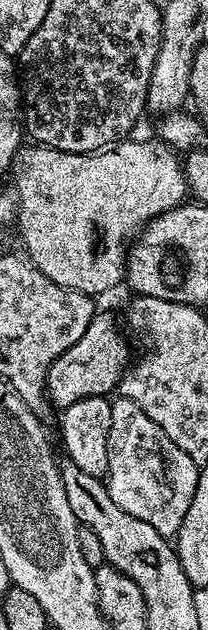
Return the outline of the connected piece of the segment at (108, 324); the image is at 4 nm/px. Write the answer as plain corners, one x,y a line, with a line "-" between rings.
98,312
87,323
83,336
51,363
45,376
47,400
54,410
60,411
71,407
71,403
79,403
79,399
112,394
130,364
129,345
116,319
109,313

